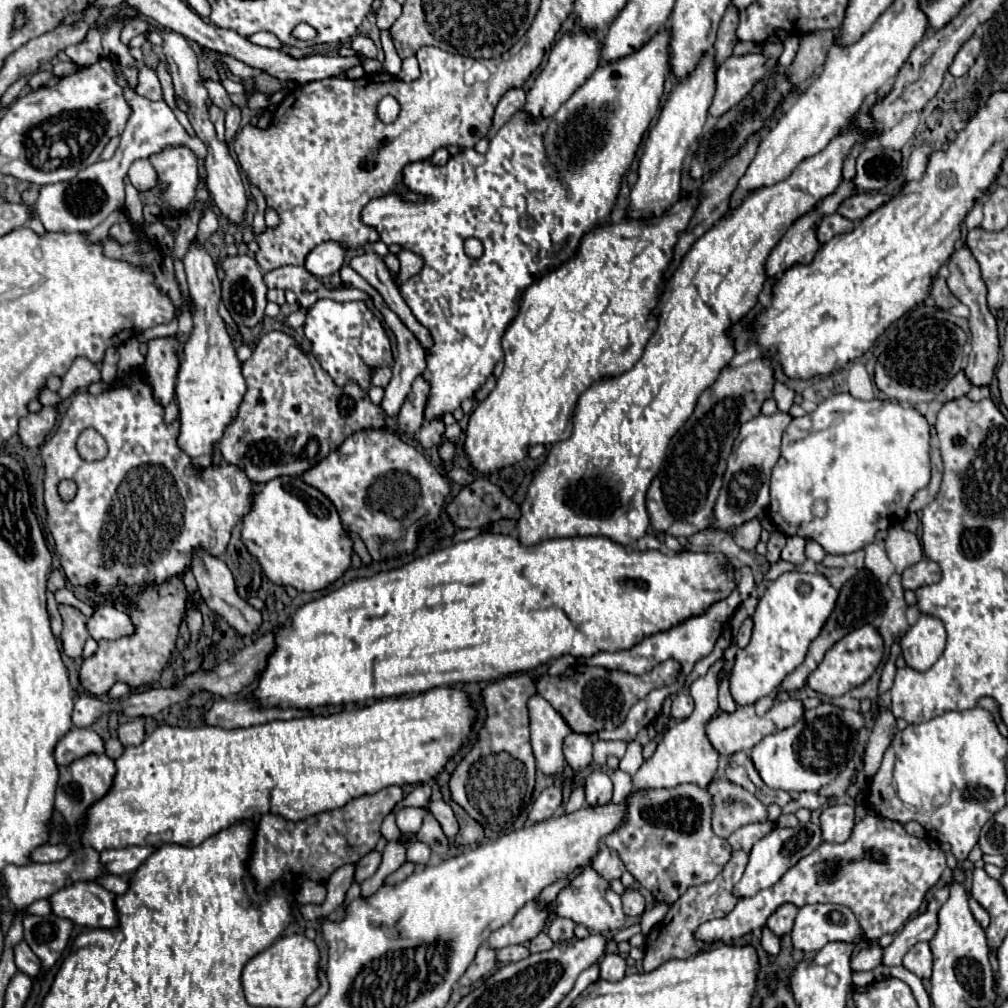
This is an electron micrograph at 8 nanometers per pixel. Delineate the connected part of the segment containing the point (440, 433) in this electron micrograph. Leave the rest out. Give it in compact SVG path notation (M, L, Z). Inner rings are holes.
M438 417L438 419L432 419L428 423L422 425L422 429L418 431L418 439L424 447L432 447L432 445L438 445L442 439L444 439L444 421Z

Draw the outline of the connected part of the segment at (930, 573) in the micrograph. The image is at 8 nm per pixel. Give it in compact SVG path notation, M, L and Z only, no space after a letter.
M926 557L902 573L902 587L910 591L916 591L924 585L932 585L938 581L940 581L940 565Z

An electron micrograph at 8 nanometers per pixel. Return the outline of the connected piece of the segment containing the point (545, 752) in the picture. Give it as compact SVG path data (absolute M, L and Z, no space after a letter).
M538 693L528 699L528 711L530 711L532 749L538 761L538 769L546 775L562 773L566 765L562 741L572 729L562 719L562 715Z

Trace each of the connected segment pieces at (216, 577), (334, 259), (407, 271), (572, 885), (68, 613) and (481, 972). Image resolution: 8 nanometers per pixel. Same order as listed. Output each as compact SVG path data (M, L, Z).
M196 549L192 553L192 571L194 571L194 577L196 577L196 583L198 583L198 589L204 597L204 603L216 611L220 617L224 617L228 621L230 627L234 627L238 631L238 635L254 635L260 625L262 625L262 615L258 609L254 609L248 601L240 599L238 593L236 593L236 587L234 587L234 577L228 569L228 565L220 559L220 557L214 557L210 555L206 549Z
M328 241L310 251L304 267L312 271L312 275L322 279L340 271L340 267L344 265L344 257L346 257L346 249L336 241Z
M402 249L402 251L398 253L398 259L400 259L400 265L402 265L402 267L400 267L400 273L398 273L398 283L406 281L408 277L416 275L416 273L422 269L422 257L416 255L416 253L412 253L412 251Z
M584 869L578 877L574 877L556 897L556 917L572 919L574 923L580 923L588 927L594 933L606 933L610 929L620 929L624 923L624 911L622 911L622 899L618 893L610 889L610 883L600 877L594 869Z
M60 605L60 615L64 621L64 629L60 633L60 641L62 641L62 649L68 657L76 659L82 655L82 647L84 641L88 639L88 631L86 631L86 619L84 615L68 605Z
M482 945L476 953L476 959L470 963L470 967L466 969L466 973L460 977L460 985L462 987L470 987L474 985L480 977L484 977L486 973L490 973L496 965L496 951L488 949L486 945Z

